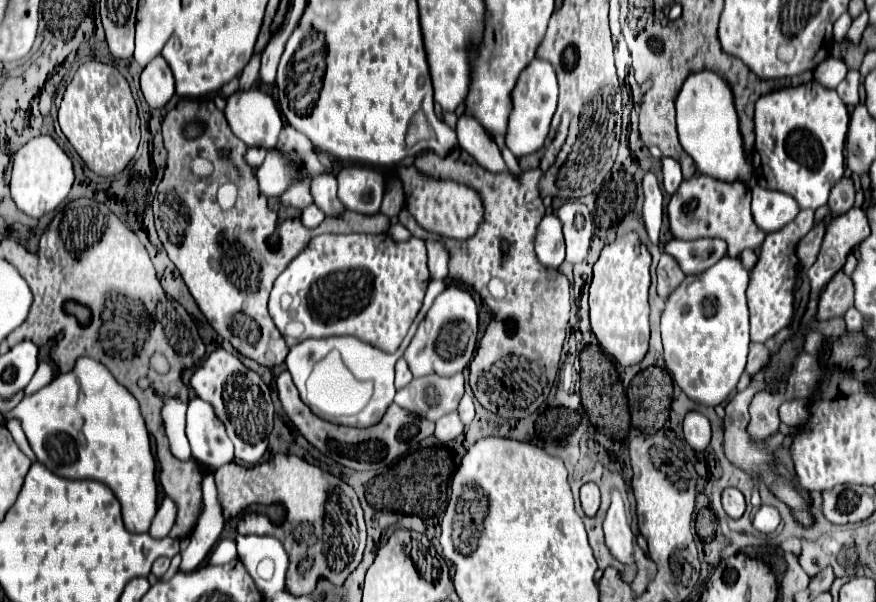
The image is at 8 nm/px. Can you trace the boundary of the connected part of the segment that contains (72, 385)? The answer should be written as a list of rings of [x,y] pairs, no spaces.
[[[80,357],[72,371],[60,373],[46,387],[36,391],[30,397],[24,397],[14,411],[4,413],[4,419],[18,417],[22,429],[34,449],[38,461],[46,465],[52,473],[64,479],[96,479],[106,483],[122,505],[124,525],[132,533],[144,533],[150,529],[150,523],[158,511],[158,485],[156,485],[156,461],[150,449],[150,435],[140,413],[138,401],[134,395],[120,385],[112,373],[90,357]]]

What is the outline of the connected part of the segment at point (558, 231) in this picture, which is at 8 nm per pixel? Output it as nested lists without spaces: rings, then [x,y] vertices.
[[[548,213],[538,225],[536,235],[536,255],[544,267],[558,269],[564,261],[564,237],[560,219],[554,213]]]

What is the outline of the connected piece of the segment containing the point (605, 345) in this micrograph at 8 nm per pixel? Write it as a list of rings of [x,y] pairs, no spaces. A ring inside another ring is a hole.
[[[626,233],[602,249],[590,283],[590,325],[600,347],[624,367],[640,363],[648,351],[648,287],[650,253],[636,233]]]

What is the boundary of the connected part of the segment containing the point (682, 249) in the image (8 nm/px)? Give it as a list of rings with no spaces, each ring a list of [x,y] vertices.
[[[672,239],[664,247],[664,253],[674,257],[686,275],[702,273],[712,263],[720,261],[726,255],[726,251],[728,245],[724,239],[694,239],[694,241]]]

